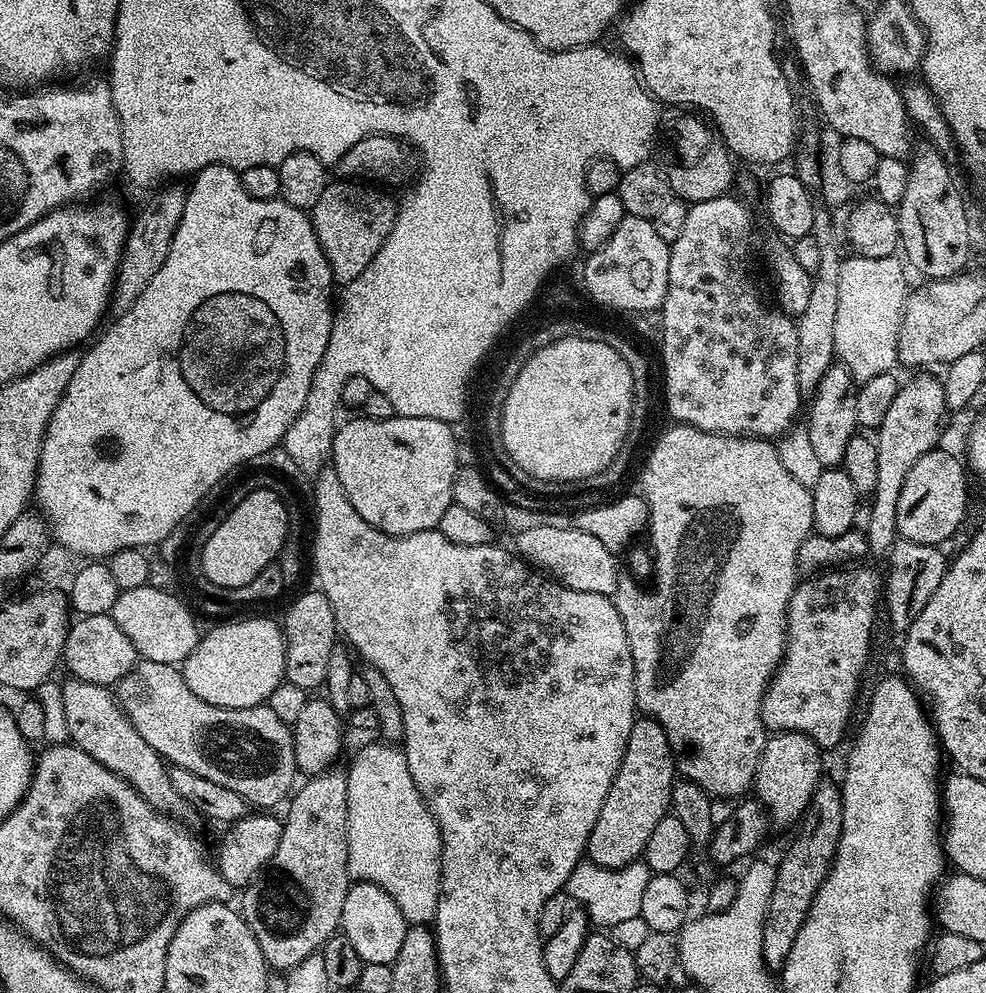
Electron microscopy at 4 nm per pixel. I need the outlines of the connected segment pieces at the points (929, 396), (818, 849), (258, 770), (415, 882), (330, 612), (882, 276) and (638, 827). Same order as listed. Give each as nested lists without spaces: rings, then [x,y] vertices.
[[[916,374],[913,380],[904,380],[901,383],[898,394],[894,394],[894,402],[888,407],[886,418],[882,418],[879,428],[875,429],[874,439],[876,441],[876,449],[878,450],[878,482],[874,486],[874,490],[870,493],[872,500],[872,509],[868,512],[868,530],[866,529],[866,537],[868,541],[868,551],[872,556],[887,557],[888,551],[896,545],[898,539],[898,493],[902,491],[902,482],[906,482],[906,474],[910,474],[910,466],[914,466],[914,462],[918,462],[918,458],[922,458],[922,454],[926,454],[930,449],[937,447],[941,443],[940,427],[944,424],[944,415],[950,412],[948,403],[946,402],[946,394],[944,393],[944,382],[939,375],[937,376],[920,376],[924,374]]]
[[[822,780],[801,819],[798,836],[777,863],[774,891],[770,896],[766,922],[762,926],[762,958],[770,970],[783,968],[790,949],[794,947],[794,938],[798,938],[798,930],[802,930],[802,922],[809,913],[813,898],[828,877],[841,836],[843,805],[841,785],[837,781]]]
[[[141,659],[121,678],[114,691],[120,708],[126,718],[130,718],[134,730],[138,730],[138,734],[142,734],[142,738],[146,738],[149,746],[154,746],[154,750],[169,765],[190,770],[218,786],[226,786],[226,790],[234,790],[234,794],[238,794],[249,805],[257,804],[260,810],[275,809],[272,808],[275,804],[283,805],[293,791],[298,769],[292,730],[286,722],[282,722],[282,718],[275,716],[267,703],[253,708],[227,708],[202,702],[202,698],[198,698],[198,694],[186,686],[186,678],[177,665],[145,659]]]
[[[388,742],[357,750],[347,775],[347,866],[353,881],[372,883],[394,900],[409,925],[431,923],[436,916],[441,882],[440,827],[410,777],[403,751]]]
[[[319,590],[304,592],[284,612],[282,619],[284,634],[284,680],[294,686],[302,686],[305,690],[323,689],[326,678],[326,665],[330,662],[330,654],[338,647],[338,629],[334,610]]]
[[[852,254],[849,257],[840,262],[834,346],[839,363],[850,369],[853,380],[863,382],[874,378],[874,374],[890,372],[897,367],[898,334],[910,283],[904,277],[905,265],[899,255],[866,258]]]
[[[637,718],[626,742],[626,754],[622,754],[622,766],[618,766],[618,774],[610,786],[610,794],[606,794],[606,802],[602,802],[602,811],[598,813],[598,822],[594,822],[594,830],[590,830],[587,859],[603,868],[624,868],[627,864],[637,863],[643,857],[646,842],[650,842],[654,826],[658,826],[658,822],[669,815],[672,785],[677,779],[676,760],[672,757],[672,747],[666,738],[666,730],[662,730],[657,720]]]

